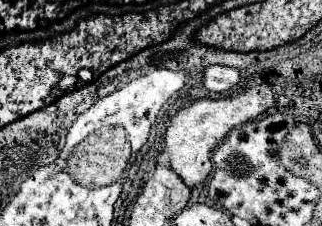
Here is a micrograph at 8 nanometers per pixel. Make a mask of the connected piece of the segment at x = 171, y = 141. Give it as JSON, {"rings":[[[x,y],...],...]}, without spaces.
{"rings":[[[260,83],[232,99],[202,99],[202,101],[194,101],[190,107],[180,109],[172,117],[166,129],[166,137],[164,137],[170,167],[186,181],[186,185],[194,187],[202,183],[212,171],[212,161],[210,161],[212,151],[228,135],[228,131],[260,117],[272,105],[274,105],[272,89],[266,83]]]}

